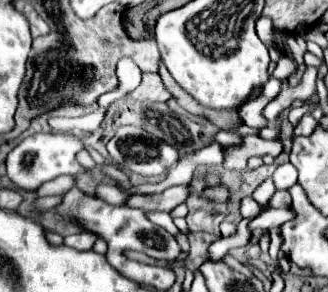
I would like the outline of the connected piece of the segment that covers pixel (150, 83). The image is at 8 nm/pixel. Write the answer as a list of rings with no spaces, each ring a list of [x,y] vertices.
[[[144,74],[142,86],[138,86],[130,94],[130,98],[136,98],[136,100],[152,100],[152,102],[166,102],[172,96],[164,88],[164,84],[162,84],[162,80],[160,80],[158,74]]]

